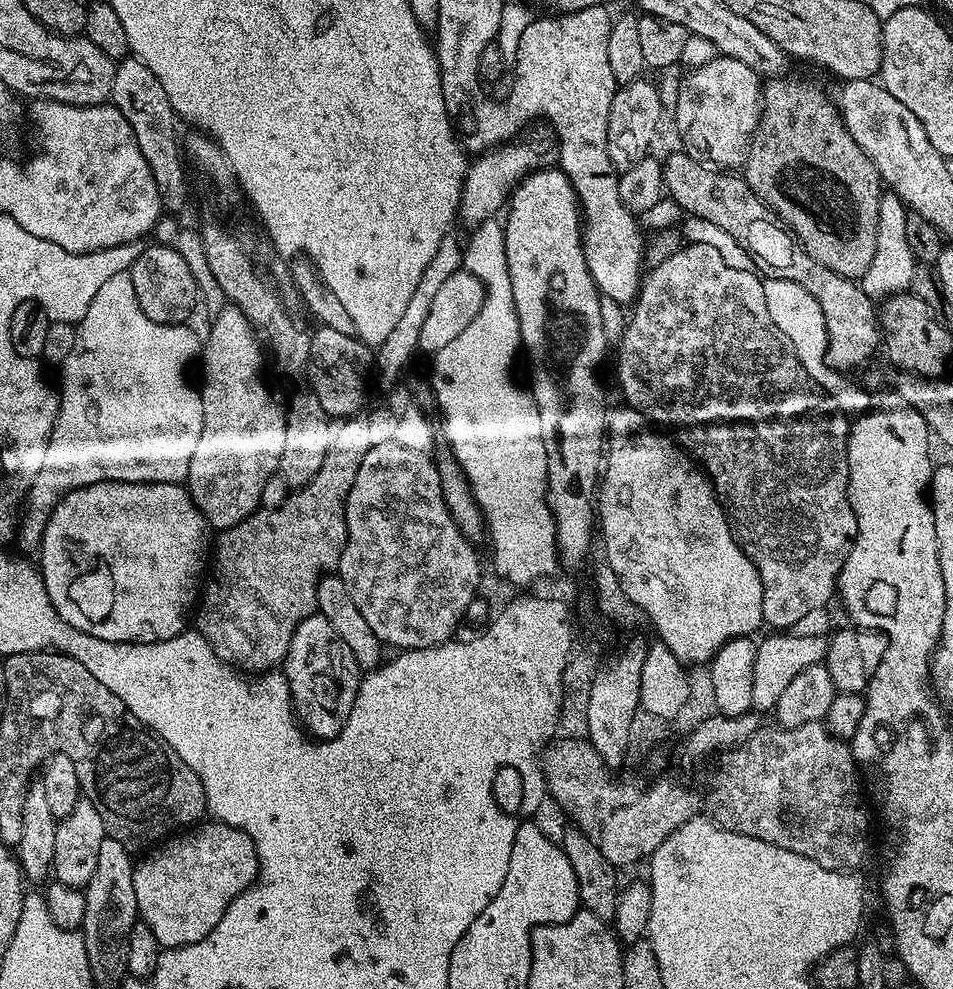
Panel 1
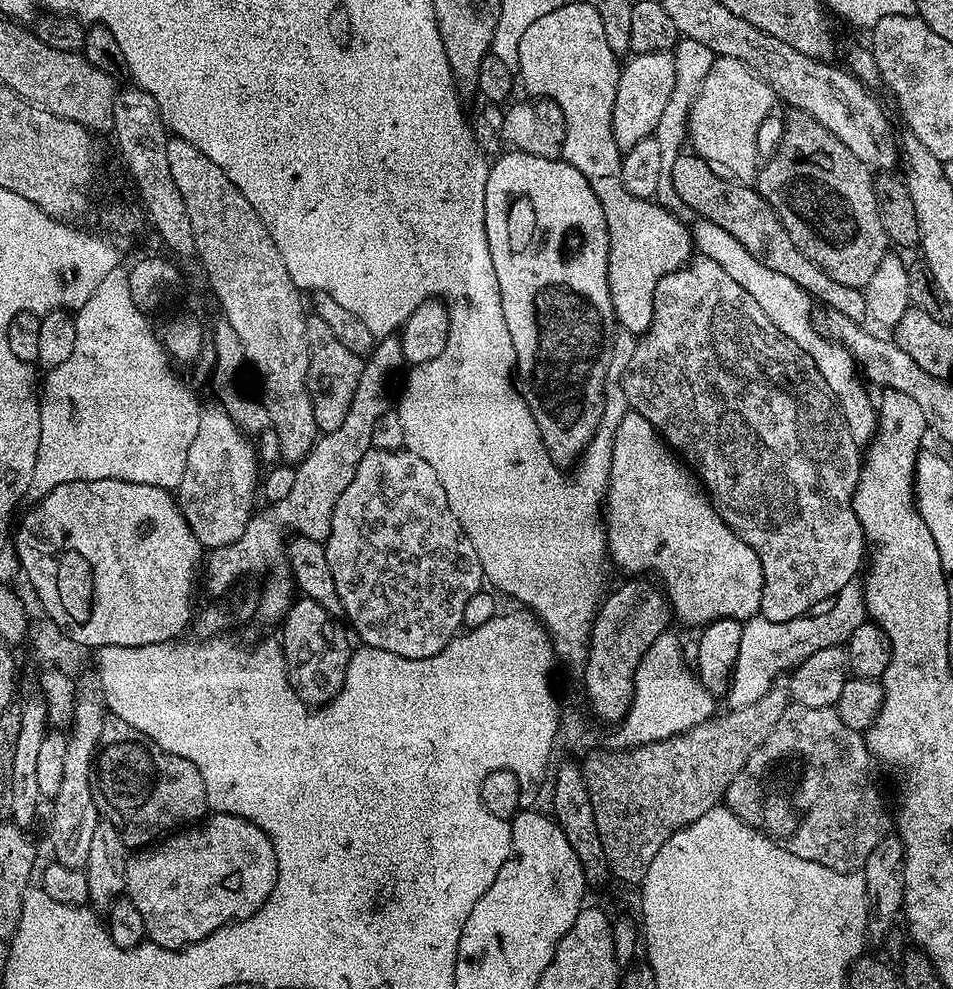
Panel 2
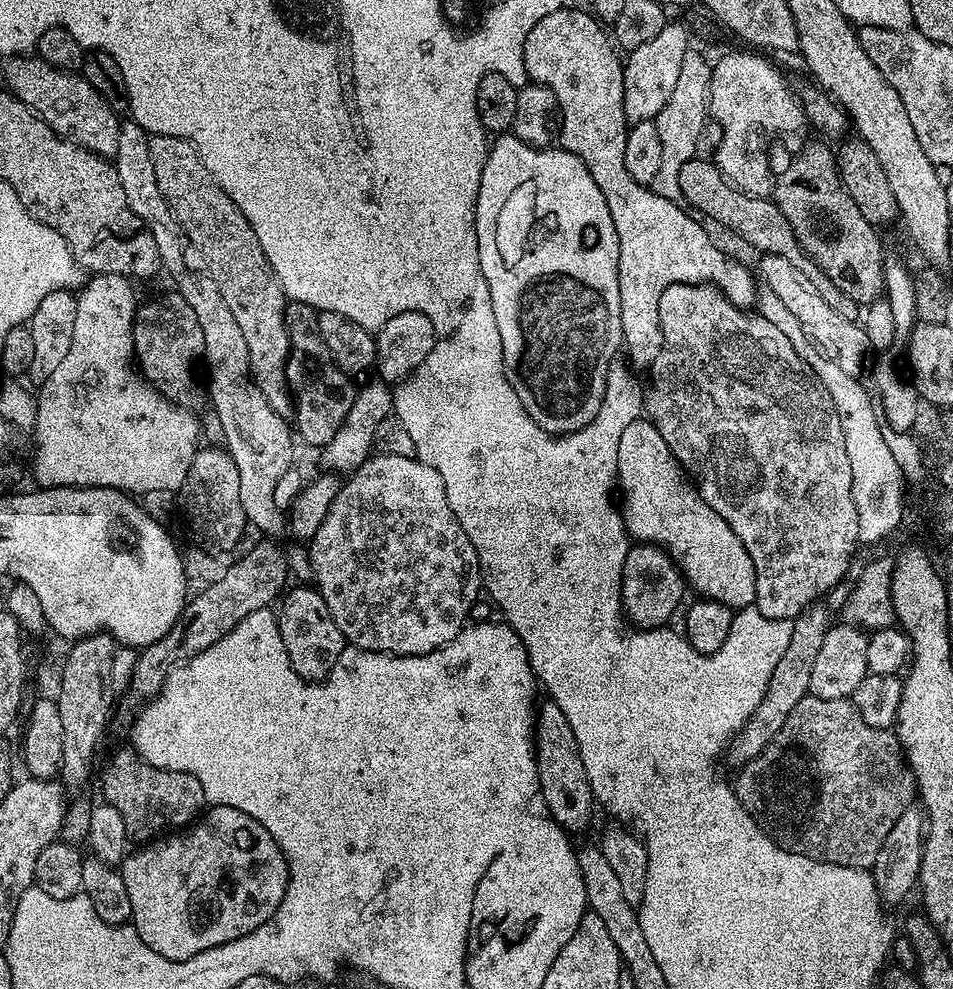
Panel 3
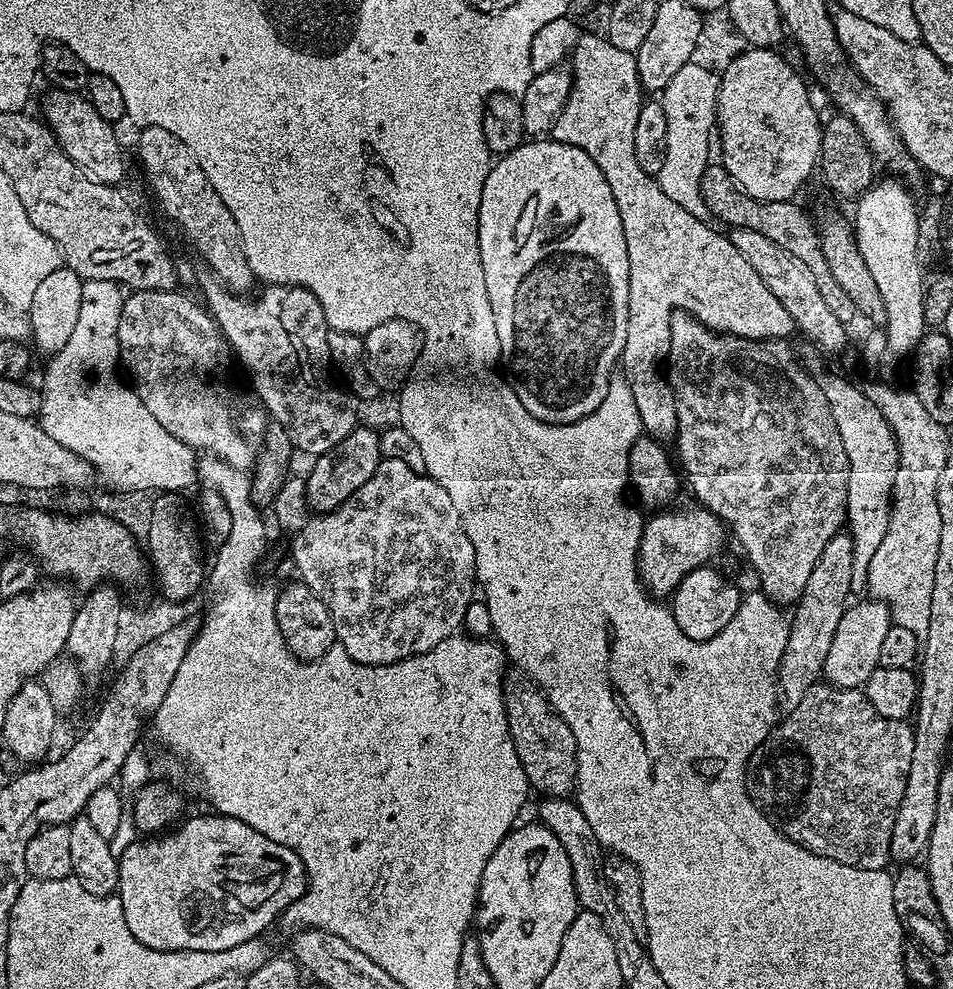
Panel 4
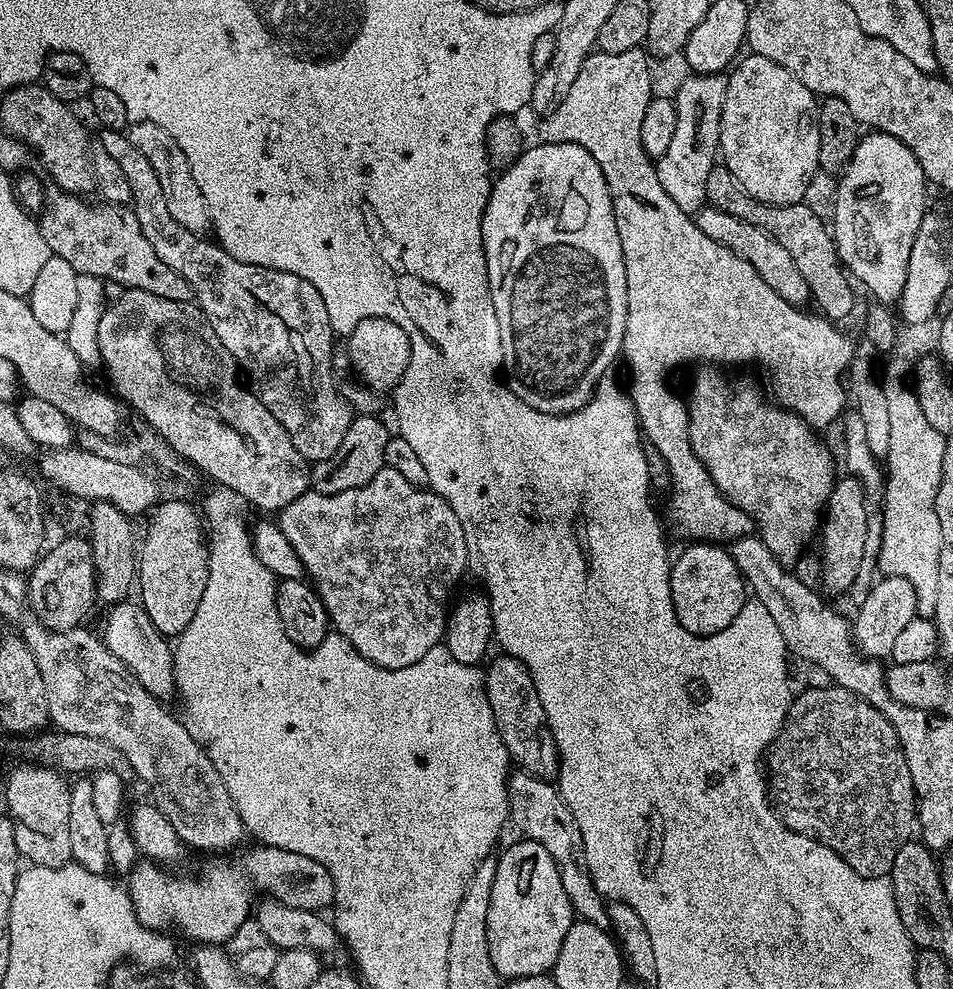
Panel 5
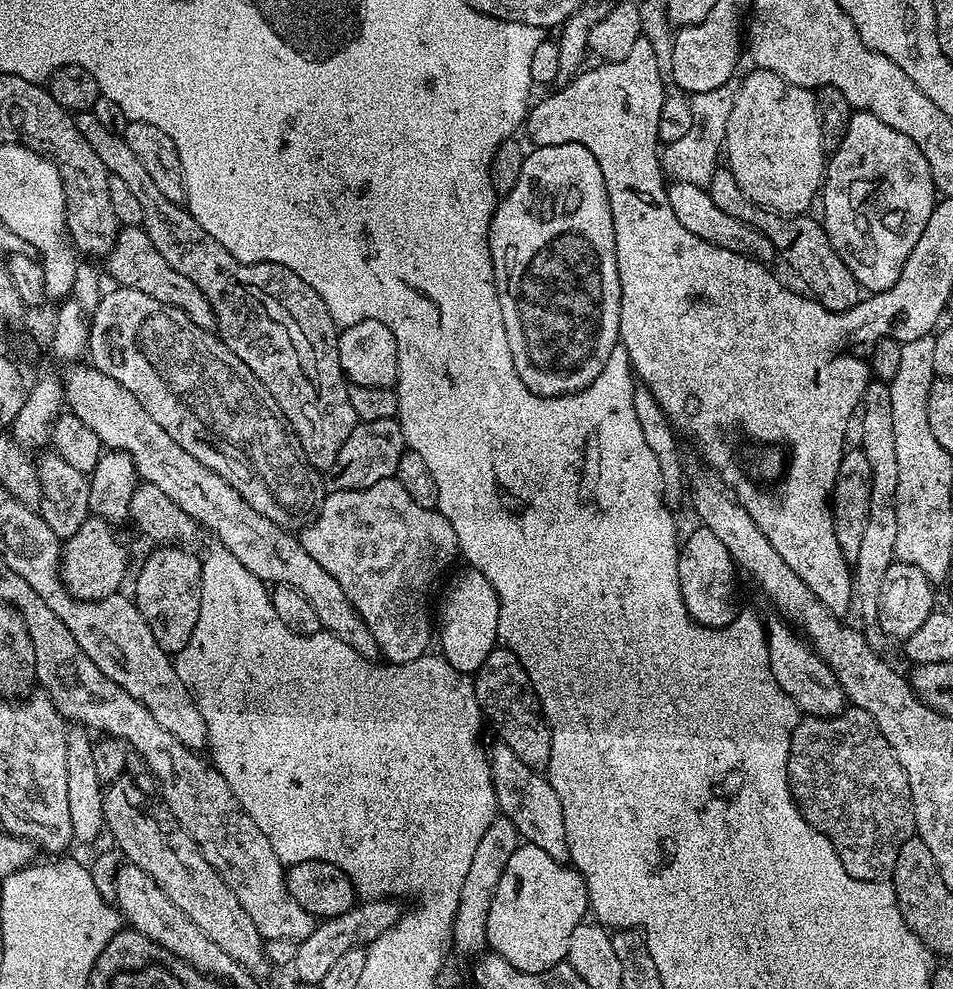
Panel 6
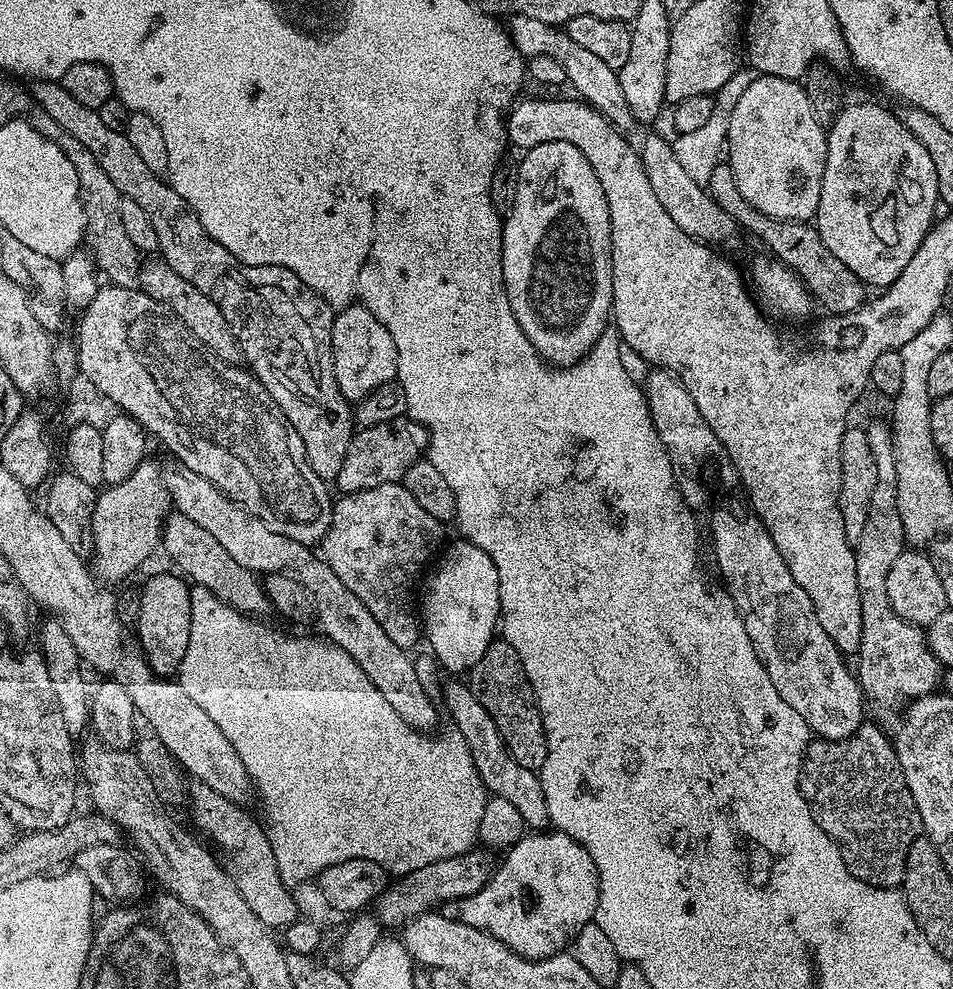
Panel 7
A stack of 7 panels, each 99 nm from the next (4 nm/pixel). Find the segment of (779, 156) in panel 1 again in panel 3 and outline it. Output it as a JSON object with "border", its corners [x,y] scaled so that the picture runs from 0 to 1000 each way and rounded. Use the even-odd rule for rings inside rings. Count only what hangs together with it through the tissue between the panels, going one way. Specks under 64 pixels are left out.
{"border":[[[852,146],[842,151],[835,163],[820,178],[817,175],[809,201],[814,203],[816,212],[825,216],[825,224],[829,224],[829,233],[833,233],[842,253],[865,274],[867,281],[884,293],[884,297],[892,297],[892,301],[903,309],[913,308],[929,298],[930,257],[927,257],[919,237],[920,228],[905,220],[905,212],[896,208],[892,196],[881,185],[872,149]]]}

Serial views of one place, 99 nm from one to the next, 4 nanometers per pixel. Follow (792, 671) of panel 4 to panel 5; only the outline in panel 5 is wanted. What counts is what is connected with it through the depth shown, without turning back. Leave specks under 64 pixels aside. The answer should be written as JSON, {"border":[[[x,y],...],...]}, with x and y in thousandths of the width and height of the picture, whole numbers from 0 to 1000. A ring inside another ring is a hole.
{"border":[[[886,479],[873,492],[869,509],[865,511],[863,529],[858,535],[858,550],[860,546],[860,590],[866,600],[877,603],[889,601],[894,596],[896,584],[900,584],[900,576],[905,573],[905,563],[909,560],[909,544],[911,543],[911,519],[913,511],[907,499],[907,490],[893,479]]]}

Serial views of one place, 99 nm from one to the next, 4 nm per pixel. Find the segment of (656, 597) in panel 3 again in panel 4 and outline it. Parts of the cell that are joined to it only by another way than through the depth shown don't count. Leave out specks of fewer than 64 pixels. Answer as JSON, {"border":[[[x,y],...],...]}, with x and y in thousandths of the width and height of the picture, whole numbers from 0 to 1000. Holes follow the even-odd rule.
{"border":[[[736,512],[709,513],[689,517],[677,525],[667,561],[667,575],[672,578],[672,589],[689,605],[704,604],[712,589],[725,577],[746,567],[743,565],[754,554],[760,542],[762,543],[760,527],[754,526],[745,515]]]}

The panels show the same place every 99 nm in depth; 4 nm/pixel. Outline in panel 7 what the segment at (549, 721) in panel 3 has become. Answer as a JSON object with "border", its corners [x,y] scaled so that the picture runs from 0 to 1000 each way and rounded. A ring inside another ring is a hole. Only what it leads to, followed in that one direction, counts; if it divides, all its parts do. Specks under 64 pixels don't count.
{"border":[[[527,645],[517,646],[510,661],[506,661],[497,674],[491,676],[489,691],[497,706],[506,710],[510,722],[518,726],[539,770],[544,770],[544,775],[552,775],[552,779],[566,782],[567,776],[573,770],[575,751],[552,677],[548,677],[548,665],[544,665],[544,657],[539,657],[539,653]]]}

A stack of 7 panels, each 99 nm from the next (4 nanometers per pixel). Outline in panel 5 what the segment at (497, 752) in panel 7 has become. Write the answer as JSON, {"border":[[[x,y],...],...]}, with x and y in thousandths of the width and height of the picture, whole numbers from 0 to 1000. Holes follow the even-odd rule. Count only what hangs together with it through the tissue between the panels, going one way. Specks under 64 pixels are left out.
{"border":[[[538,780],[533,786],[533,824],[536,836],[541,836],[549,848],[573,855],[573,863],[581,868],[601,923],[610,929],[618,930],[623,936],[641,939],[642,932],[638,927],[637,913],[627,904],[622,890],[612,876],[612,871],[605,867],[607,860],[611,859],[610,840],[607,839],[598,817],[588,806],[587,796],[582,792],[557,785],[552,780]]]}

